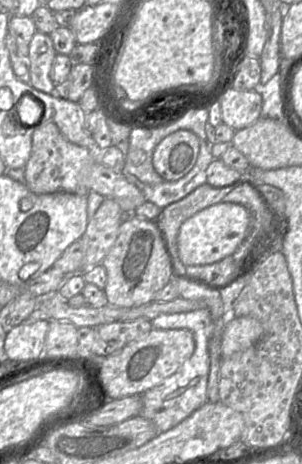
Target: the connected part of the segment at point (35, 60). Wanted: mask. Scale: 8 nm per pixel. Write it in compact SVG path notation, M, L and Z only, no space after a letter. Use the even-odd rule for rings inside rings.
M36 31L29 44L27 62L30 85L47 94L55 94L56 84L51 78L53 61L57 55L49 34Z

